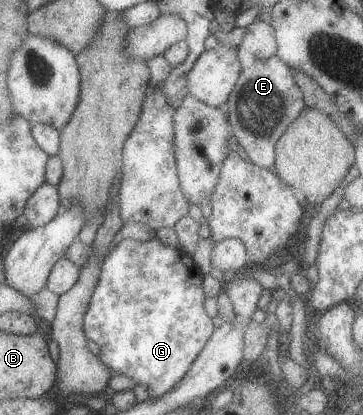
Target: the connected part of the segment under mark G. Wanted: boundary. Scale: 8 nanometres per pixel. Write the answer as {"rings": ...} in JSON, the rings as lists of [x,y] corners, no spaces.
{"rings":[[[157,236],[143,242],[121,240],[105,258],[100,282],[85,316],[86,336],[100,346],[99,356],[106,366],[134,378],[138,384],[146,384],[150,397],[160,398],[193,368],[194,361],[214,334],[212,316],[204,308],[204,294],[204,274],[182,248],[162,244]]]}

